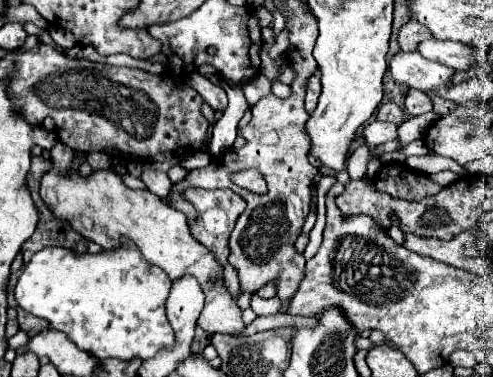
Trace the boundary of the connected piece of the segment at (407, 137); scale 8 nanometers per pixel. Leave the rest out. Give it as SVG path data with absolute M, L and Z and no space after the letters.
M430 111L430 113L408 119L406 125L400 125L400 147L398 147L398 151L402 151L406 145L410 145L416 139L422 139L424 131L428 131L428 127L432 123L436 123L436 119L440 119L440 117L444 117L444 115Z

